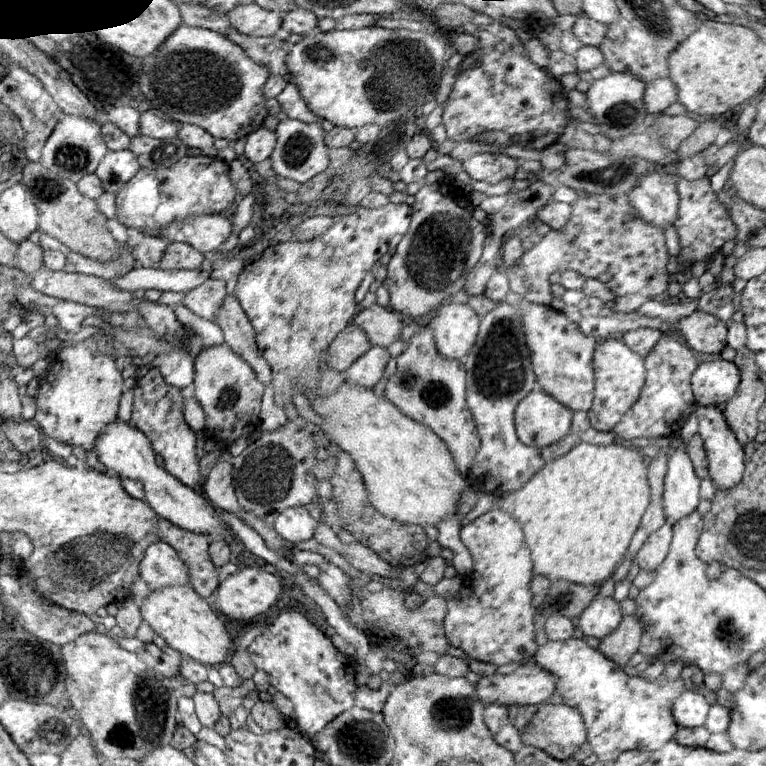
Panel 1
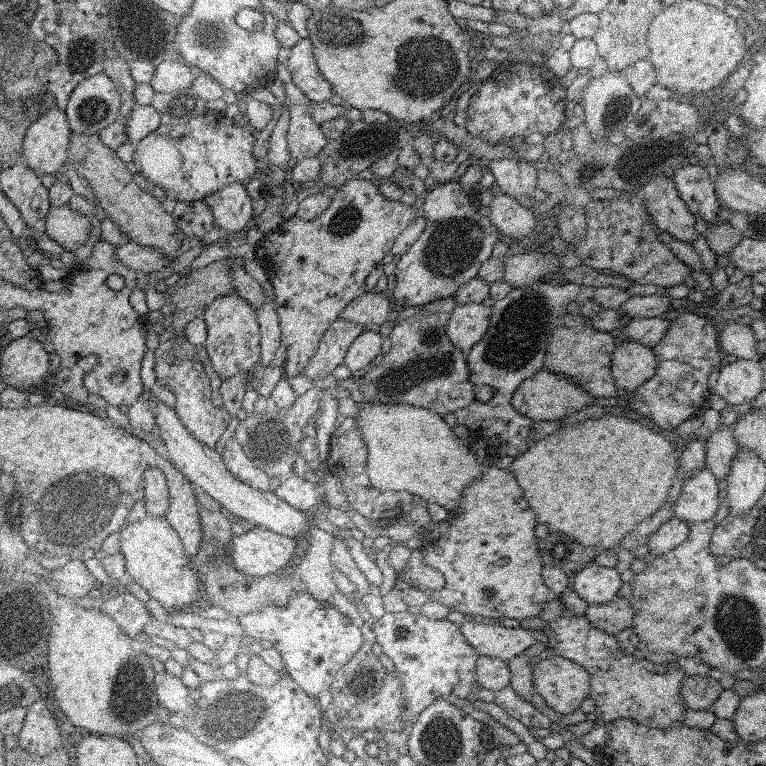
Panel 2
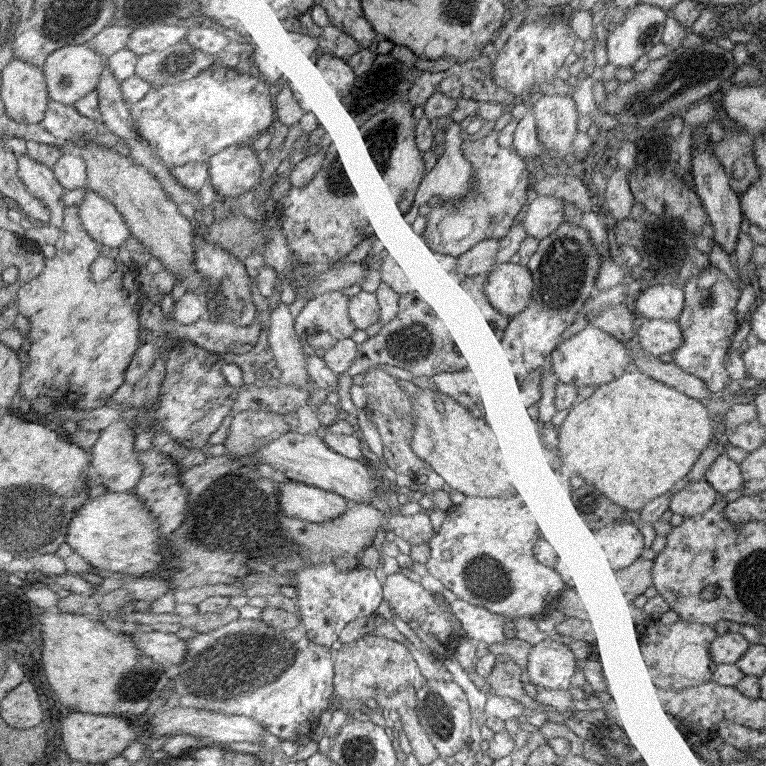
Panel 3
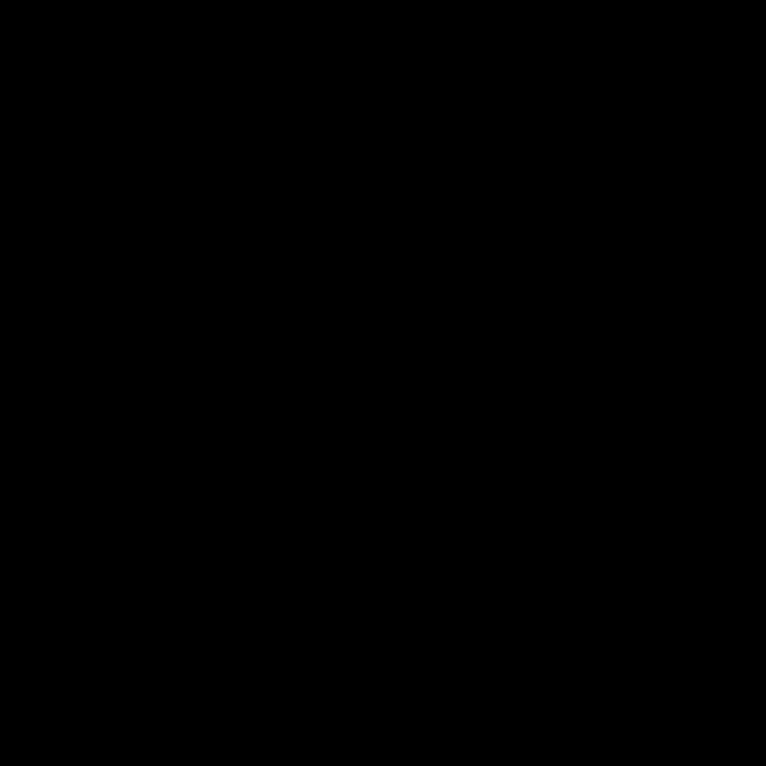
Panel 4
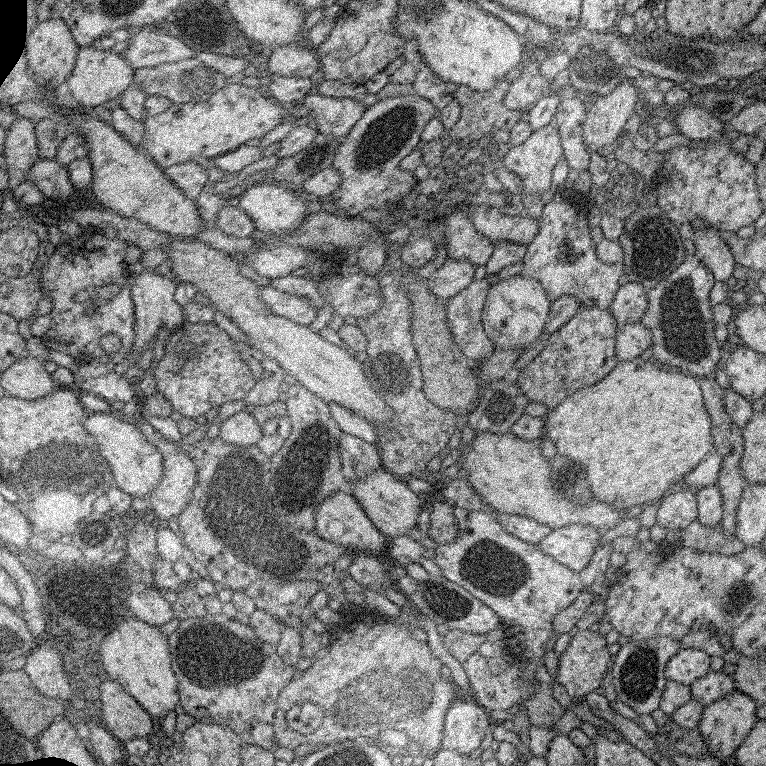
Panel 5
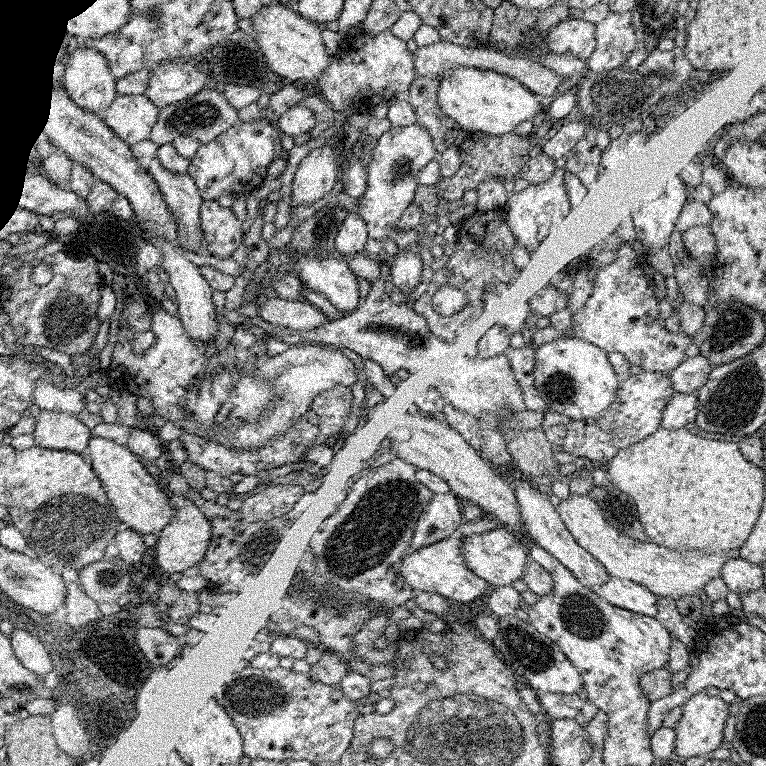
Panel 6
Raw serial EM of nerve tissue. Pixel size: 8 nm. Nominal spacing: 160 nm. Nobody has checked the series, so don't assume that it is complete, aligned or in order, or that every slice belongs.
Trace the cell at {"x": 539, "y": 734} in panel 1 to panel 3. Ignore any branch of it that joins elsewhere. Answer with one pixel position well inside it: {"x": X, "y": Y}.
{"x": 551, "y": 664}

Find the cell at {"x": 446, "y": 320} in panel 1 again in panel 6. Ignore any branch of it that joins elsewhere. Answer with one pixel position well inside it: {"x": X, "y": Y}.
{"x": 574, "y": 378}

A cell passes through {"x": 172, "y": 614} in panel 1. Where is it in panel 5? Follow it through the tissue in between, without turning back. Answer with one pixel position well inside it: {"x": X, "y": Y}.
{"x": 136, "y": 462}

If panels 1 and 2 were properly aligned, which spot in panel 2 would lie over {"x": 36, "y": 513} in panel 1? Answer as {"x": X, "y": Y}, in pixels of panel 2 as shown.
{"x": 54, "y": 444}

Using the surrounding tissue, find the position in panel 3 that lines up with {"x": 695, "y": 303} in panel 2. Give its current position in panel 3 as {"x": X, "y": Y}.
{"x": 722, "y": 267}

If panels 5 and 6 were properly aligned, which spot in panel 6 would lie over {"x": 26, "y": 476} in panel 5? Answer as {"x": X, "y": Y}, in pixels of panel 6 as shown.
{"x": 39, "y": 528}

